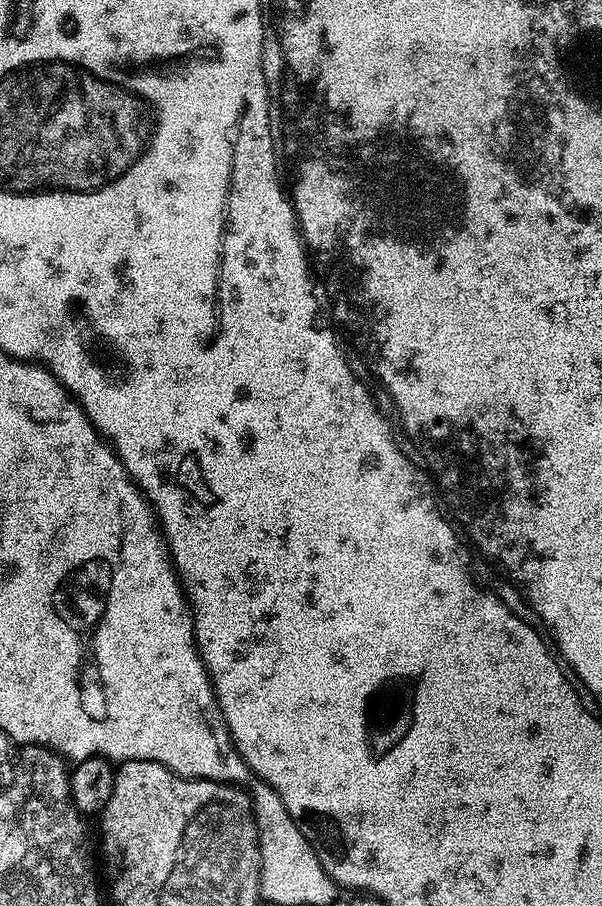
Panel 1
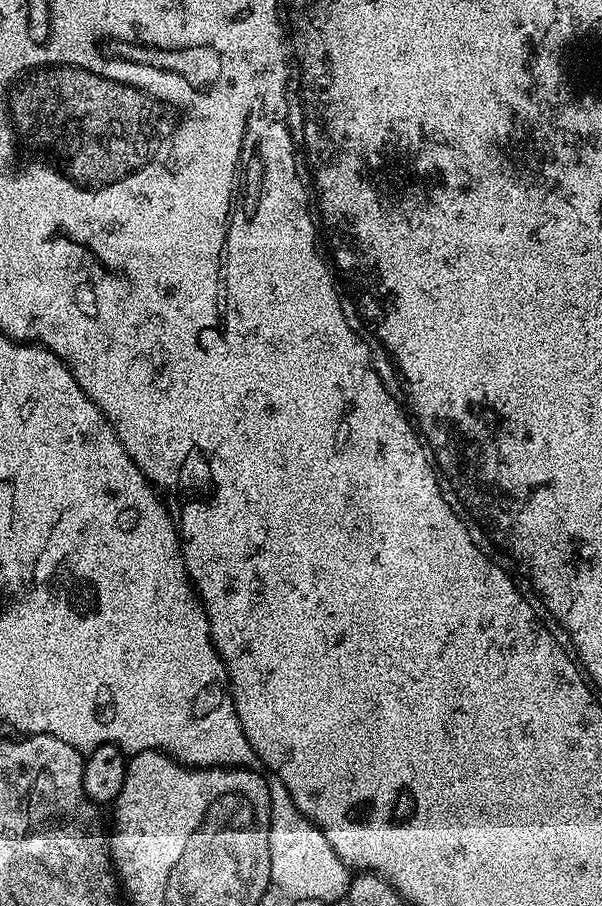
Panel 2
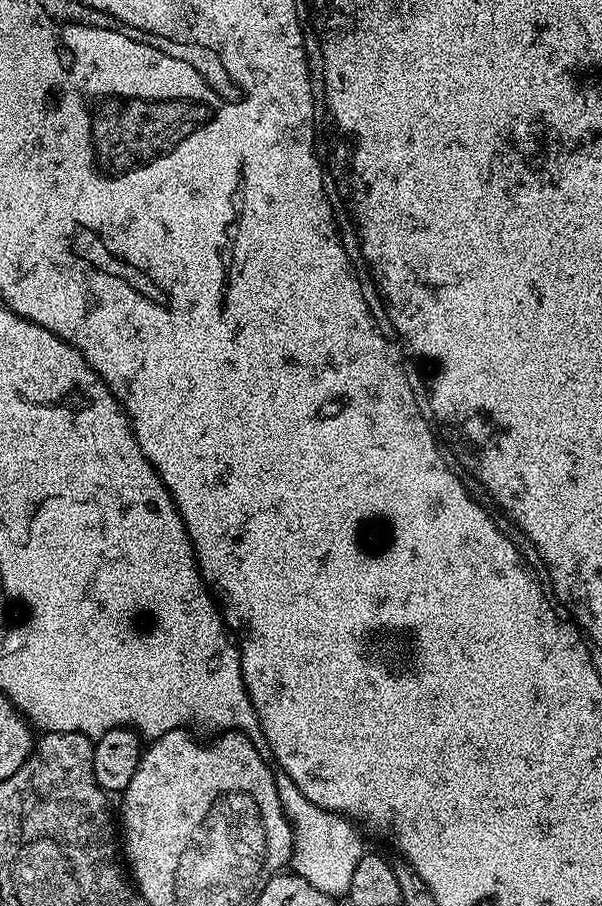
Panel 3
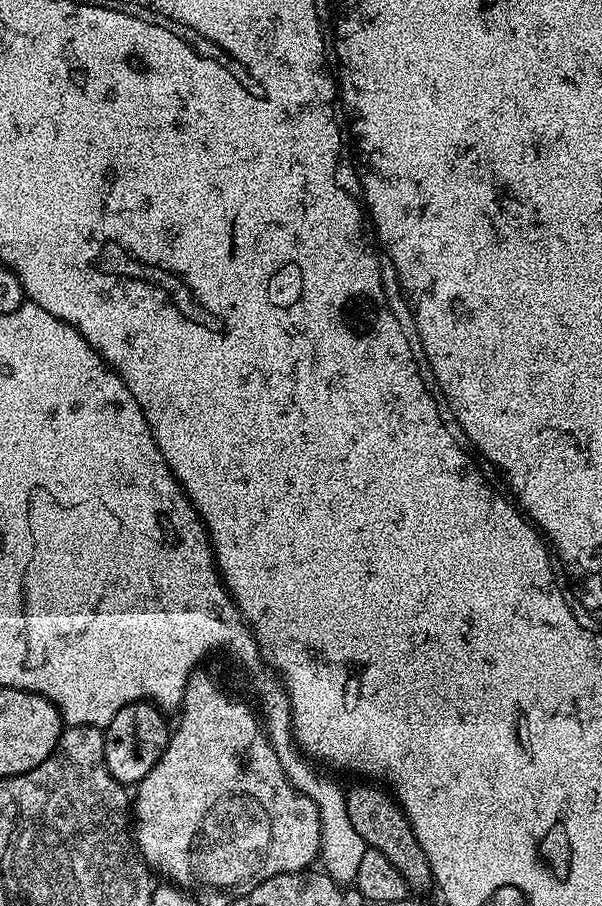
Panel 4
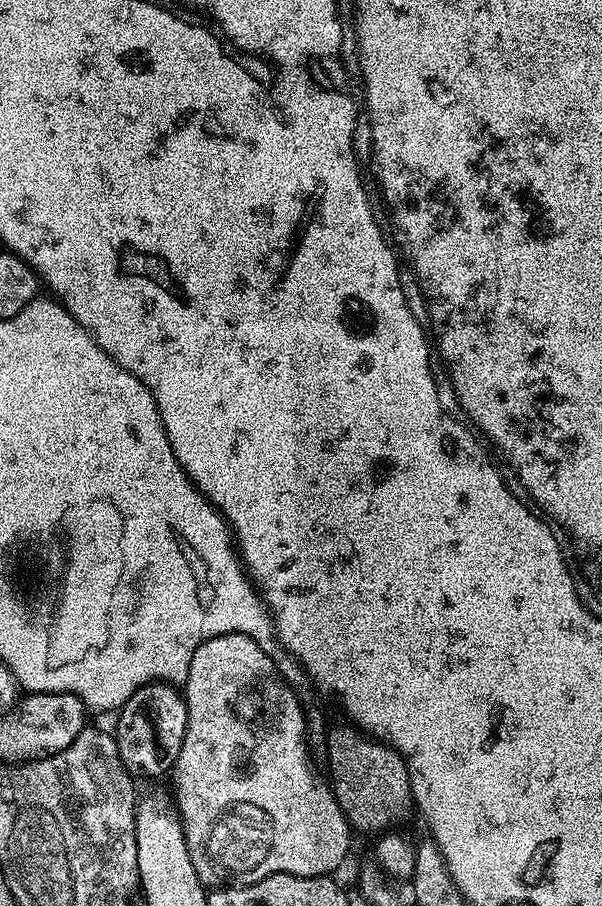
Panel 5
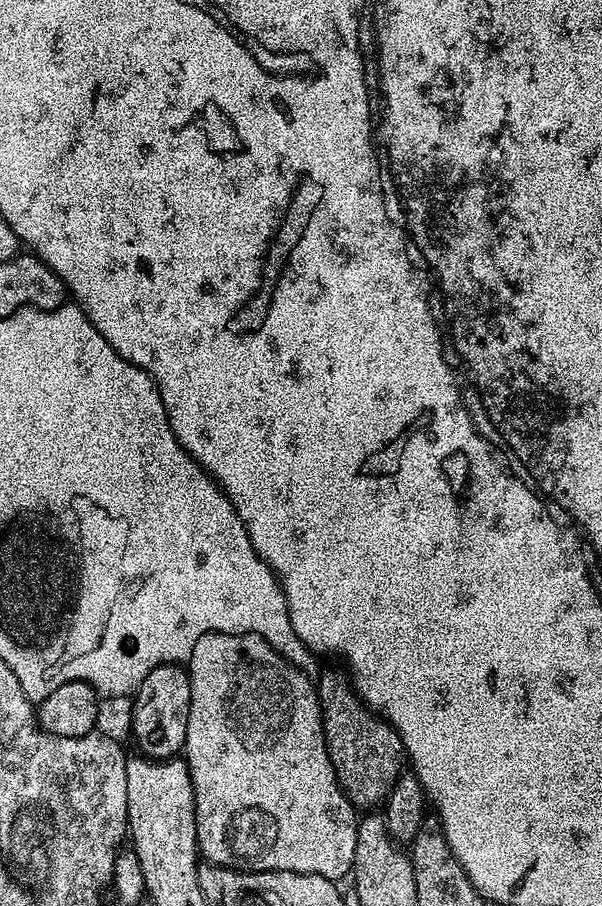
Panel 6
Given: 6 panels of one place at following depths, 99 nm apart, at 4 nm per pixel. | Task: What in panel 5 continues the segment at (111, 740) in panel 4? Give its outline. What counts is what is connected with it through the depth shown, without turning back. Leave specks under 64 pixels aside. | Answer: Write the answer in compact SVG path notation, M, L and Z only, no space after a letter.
M163 682L142 686L119 708L114 716L116 719L114 735L118 746L118 758L122 758L124 769L136 778L141 778L140 776L167 777L178 758L178 750L182 750L182 738L186 738L187 717L184 693L179 687Z

